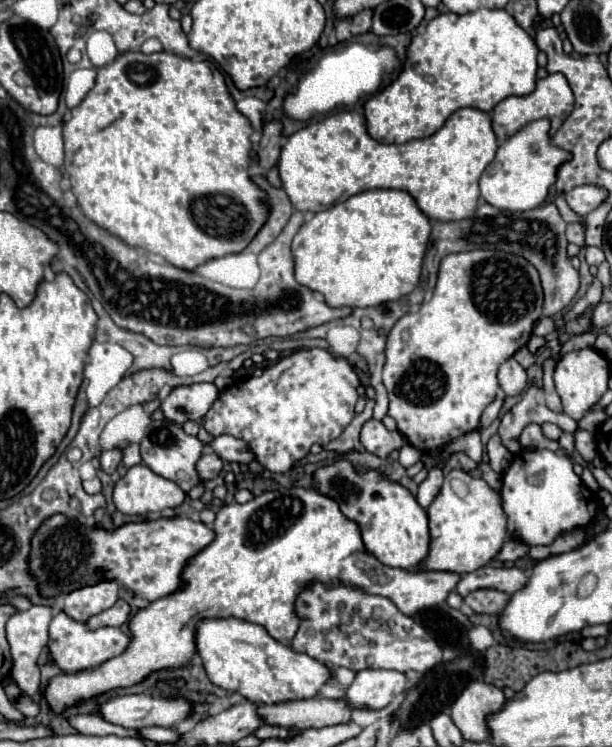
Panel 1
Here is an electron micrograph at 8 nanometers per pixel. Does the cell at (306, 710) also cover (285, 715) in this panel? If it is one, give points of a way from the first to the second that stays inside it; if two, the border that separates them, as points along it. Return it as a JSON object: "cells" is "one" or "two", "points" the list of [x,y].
{"cells":"one","points":[[297,710]]}

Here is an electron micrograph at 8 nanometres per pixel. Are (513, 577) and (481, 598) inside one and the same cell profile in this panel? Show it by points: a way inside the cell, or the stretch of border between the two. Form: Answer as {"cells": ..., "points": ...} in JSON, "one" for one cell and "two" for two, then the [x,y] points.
{"cells":"two","points":[[464,598],[468,593],[476,591],[476,589],[485,588],[498,589],[498,591],[503,591],[511,596]]}

